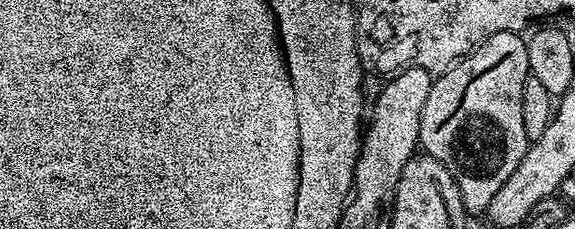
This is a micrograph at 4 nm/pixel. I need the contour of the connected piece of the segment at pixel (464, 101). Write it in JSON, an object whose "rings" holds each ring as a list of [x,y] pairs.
{"rings":[[[497,32],[470,55],[463,56],[454,67],[446,69],[430,85],[428,102],[424,102],[424,110],[420,114],[418,143],[425,155],[439,160],[448,174],[452,174],[467,213],[485,213],[496,190],[508,182],[512,170],[516,170],[516,166],[520,166],[520,158],[524,158],[528,141],[524,134],[524,118],[520,115],[520,102],[524,98],[524,82],[529,75],[526,40],[516,32]]]}

